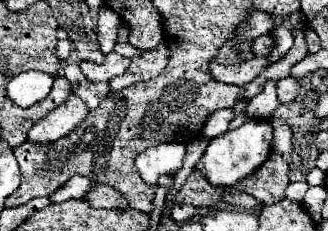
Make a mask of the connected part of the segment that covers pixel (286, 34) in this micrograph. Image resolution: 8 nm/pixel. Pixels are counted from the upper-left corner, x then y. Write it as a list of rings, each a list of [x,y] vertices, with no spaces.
[[[273,25],[273,29],[269,31],[269,37],[273,39],[273,45],[271,45],[271,53],[267,55],[267,61],[275,63],[291,49],[293,35],[285,25]]]

